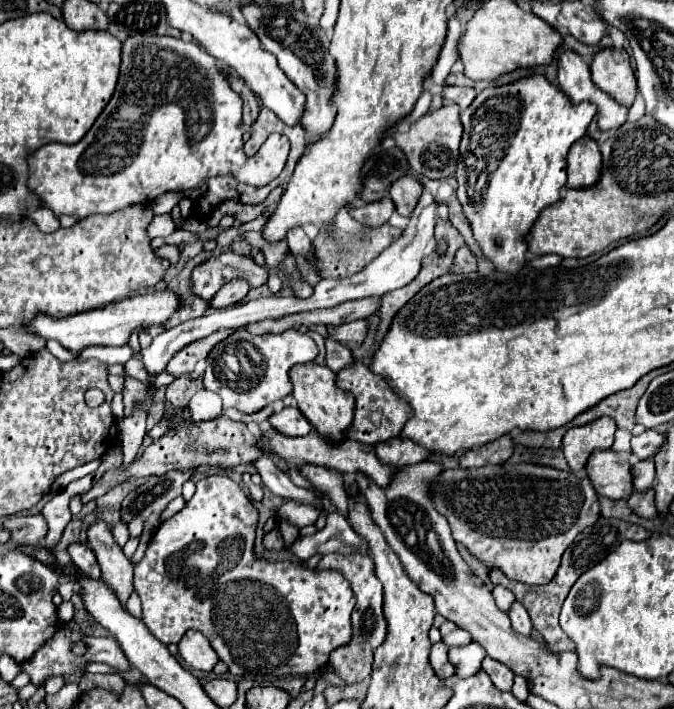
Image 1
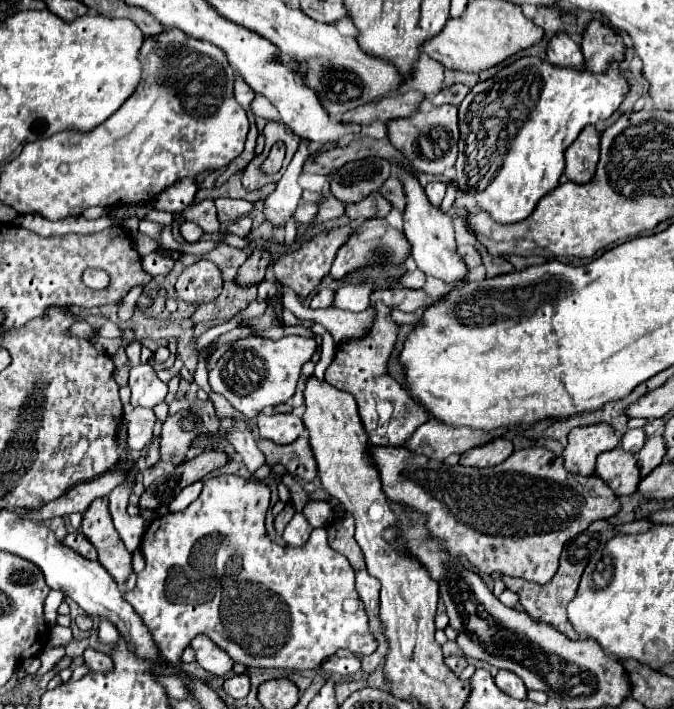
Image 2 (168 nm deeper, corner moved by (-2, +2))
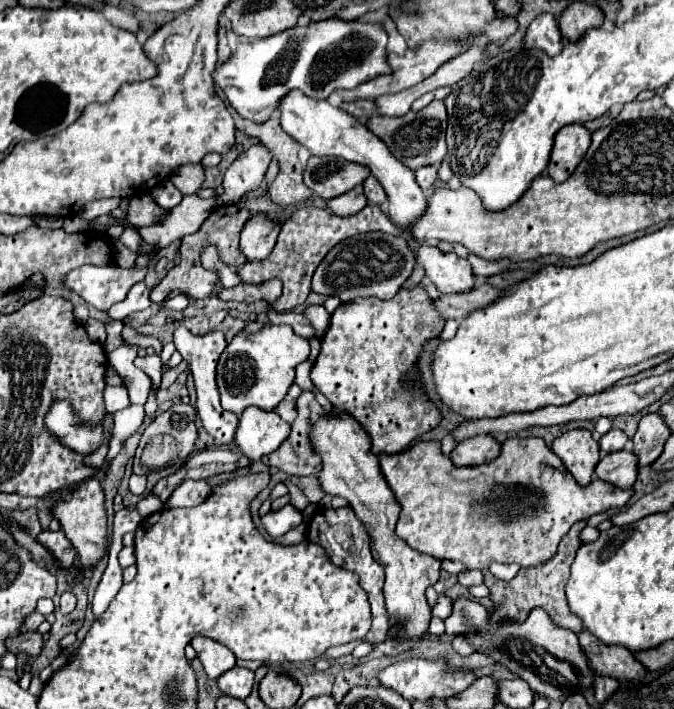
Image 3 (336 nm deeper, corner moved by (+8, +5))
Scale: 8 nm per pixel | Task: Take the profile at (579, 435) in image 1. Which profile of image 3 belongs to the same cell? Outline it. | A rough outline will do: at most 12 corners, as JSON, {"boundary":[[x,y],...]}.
{"boundary":[[589,430],[553,440],[553,452],[573,478],[595,478],[599,444]]}

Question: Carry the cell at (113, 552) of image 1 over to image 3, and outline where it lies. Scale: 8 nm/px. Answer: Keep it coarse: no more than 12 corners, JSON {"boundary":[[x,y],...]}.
{"boundary":[[83,480],[51,508],[85,566],[107,546],[99,480]]}

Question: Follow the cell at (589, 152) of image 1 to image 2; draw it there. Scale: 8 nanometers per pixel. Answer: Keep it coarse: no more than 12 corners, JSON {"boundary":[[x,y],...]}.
{"boundary":[[593,125],[565,151],[565,175],[579,185],[593,179],[599,133]]}

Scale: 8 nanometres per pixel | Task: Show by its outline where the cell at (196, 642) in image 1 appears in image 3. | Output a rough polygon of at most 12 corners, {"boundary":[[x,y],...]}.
{"boundary":[[205,636],[191,644],[209,678],[235,666],[227,646]]}

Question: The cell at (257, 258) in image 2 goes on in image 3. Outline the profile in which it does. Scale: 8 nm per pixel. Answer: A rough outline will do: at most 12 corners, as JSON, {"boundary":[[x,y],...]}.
{"boundary":[[255,214],[241,232],[247,260],[263,260],[275,246],[281,224]]}

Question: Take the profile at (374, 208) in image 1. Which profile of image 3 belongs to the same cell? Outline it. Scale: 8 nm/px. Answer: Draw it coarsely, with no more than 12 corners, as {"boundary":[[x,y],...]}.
{"boundary":[[363,186],[327,200],[337,216],[367,206]]}

